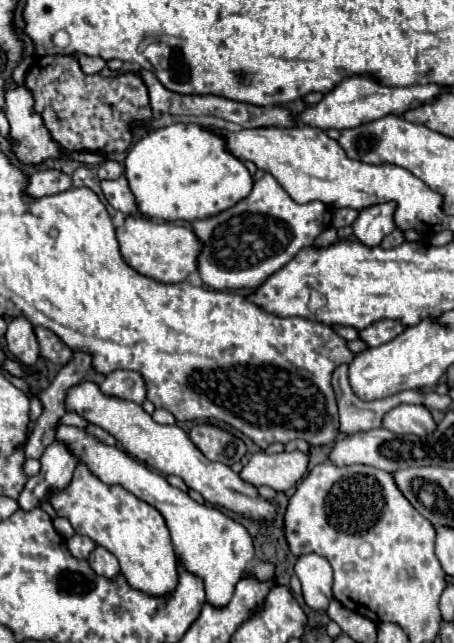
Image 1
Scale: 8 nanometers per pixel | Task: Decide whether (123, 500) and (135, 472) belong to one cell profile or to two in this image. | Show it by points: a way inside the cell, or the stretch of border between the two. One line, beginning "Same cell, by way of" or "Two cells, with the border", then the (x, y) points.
Two cells, with the border (92, 473), (102, 483), (106, 483), (106, 485), (121, 485), (130, 493), (136, 495), (140, 501), (145, 501), (148, 505), (155, 507), (161, 514)

